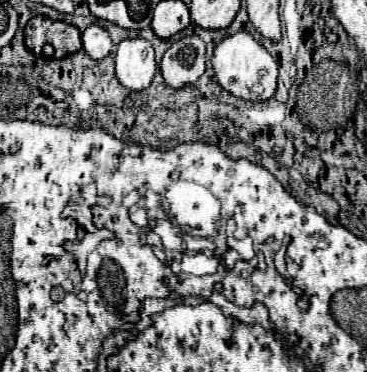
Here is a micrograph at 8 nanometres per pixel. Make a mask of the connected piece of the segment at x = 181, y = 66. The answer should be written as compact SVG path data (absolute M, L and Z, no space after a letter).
M195 34L175 40L163 54L159 68L171 88L193 84L205 72L205 42Z

